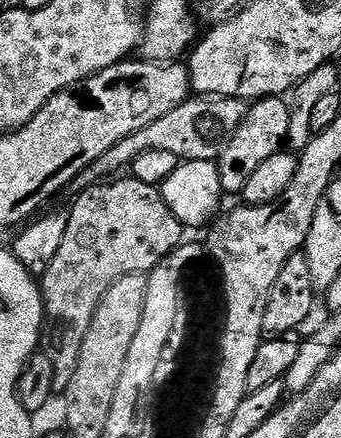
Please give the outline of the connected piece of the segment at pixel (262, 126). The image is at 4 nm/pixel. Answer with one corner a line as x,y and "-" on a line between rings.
282,96
264,97
248,108
241,127
237,127
233,139
229,139
225,151
217,162
220,187
224,194
242,194
245,183
249,183
249,179
257,172
257,167
261,167
261,163
265,163
269,155
280,152
284,148
289,135
290,110
290,104

